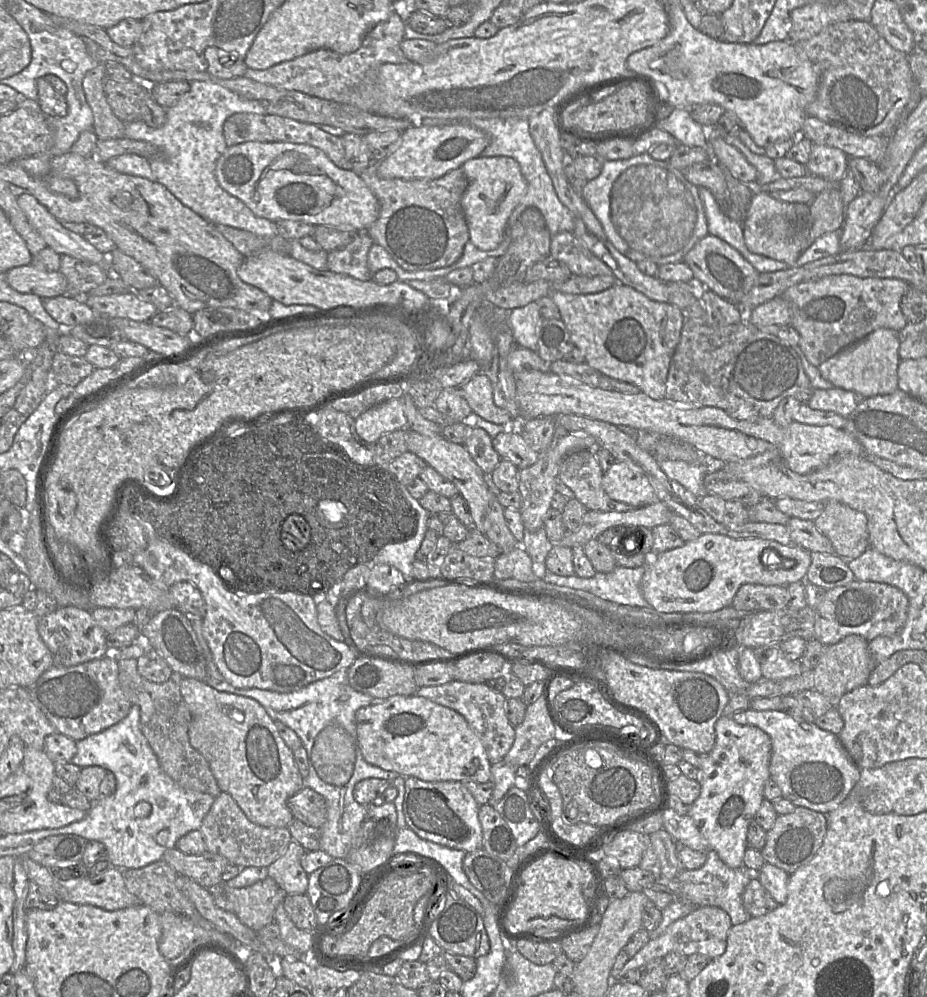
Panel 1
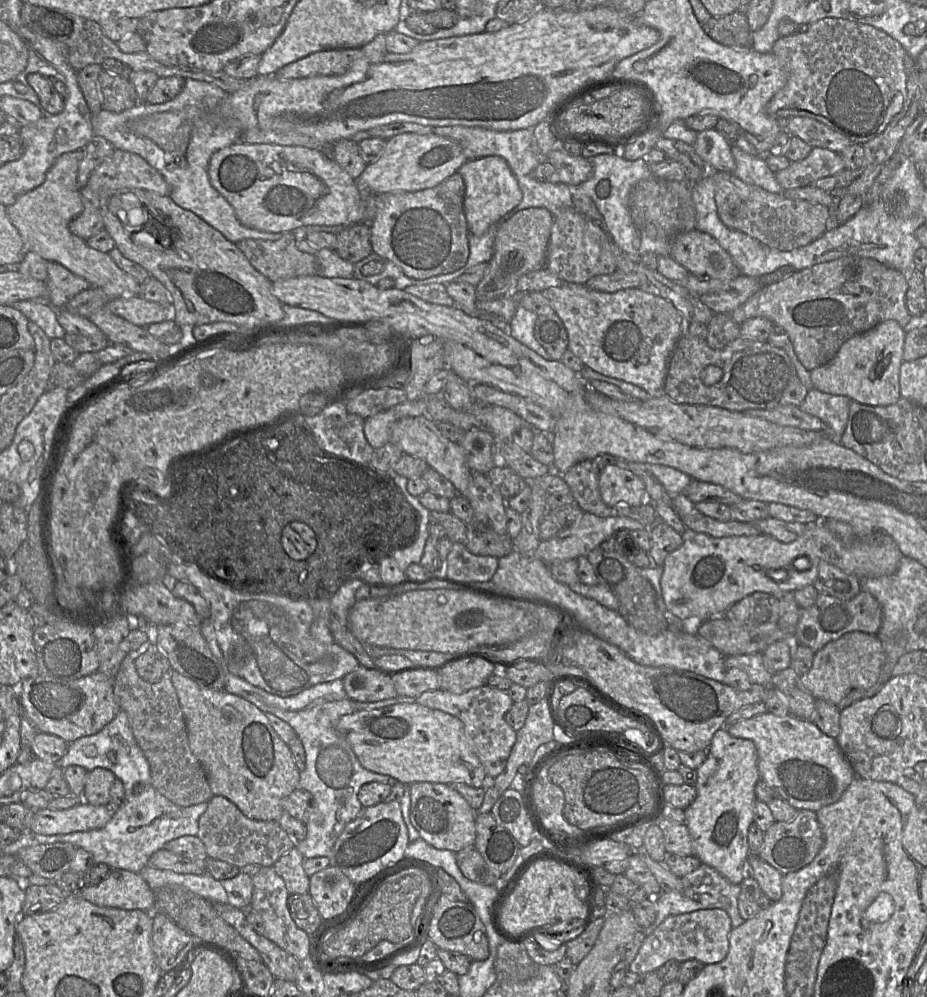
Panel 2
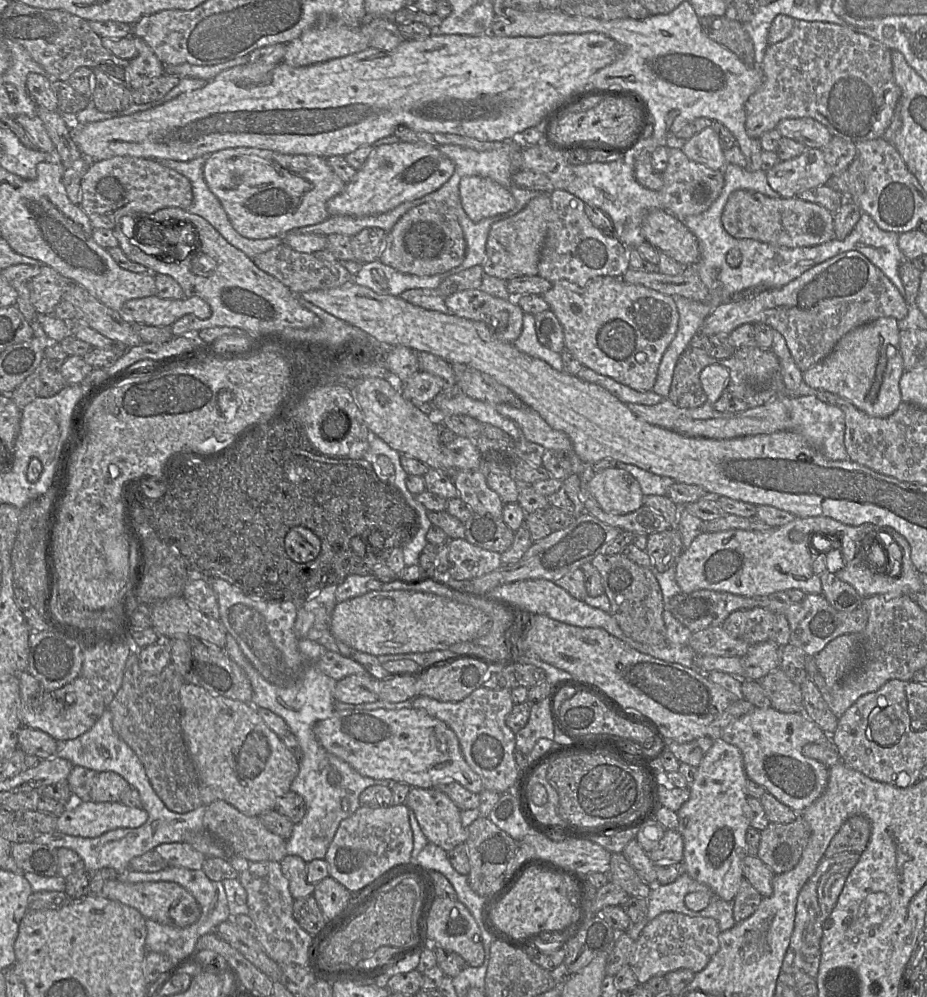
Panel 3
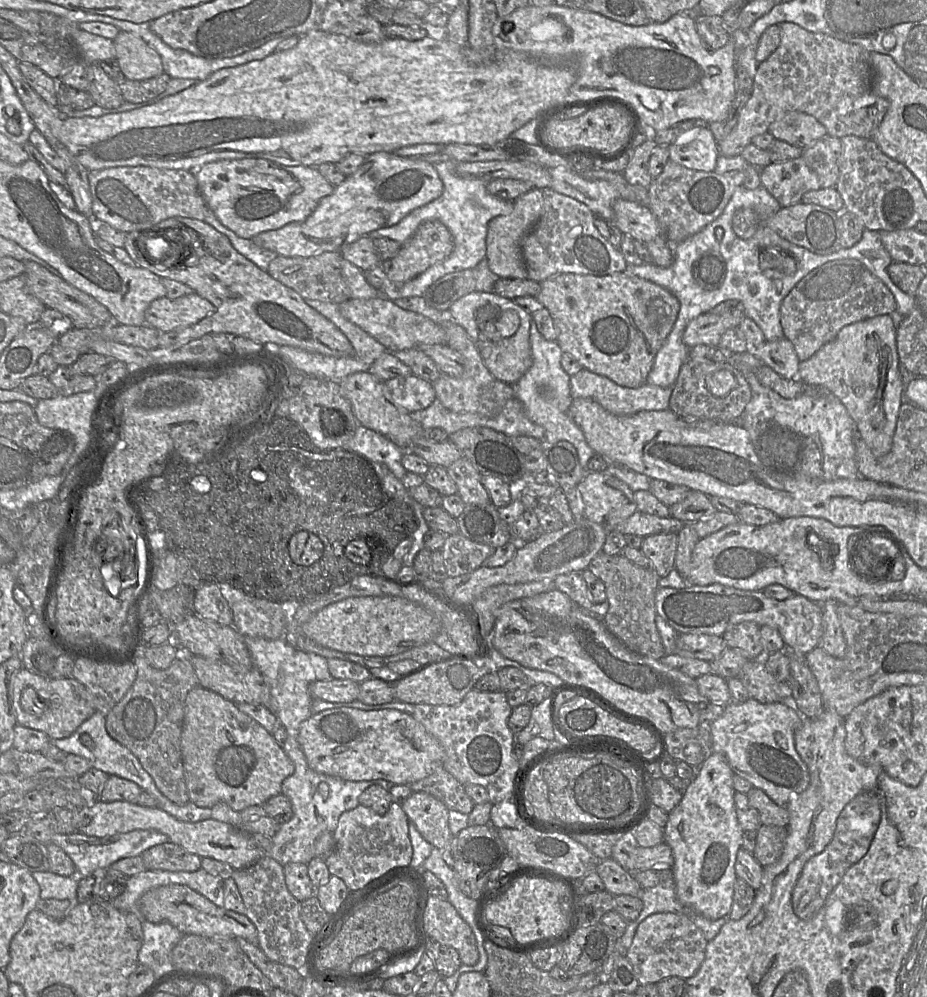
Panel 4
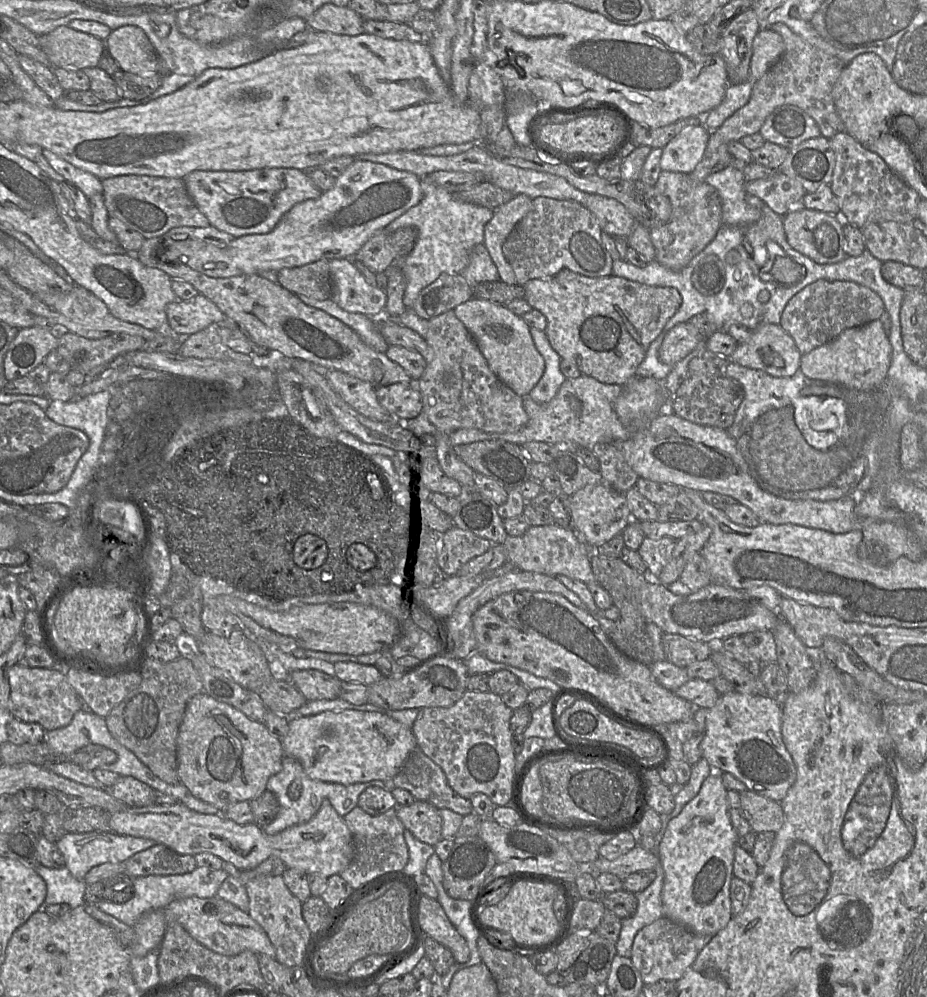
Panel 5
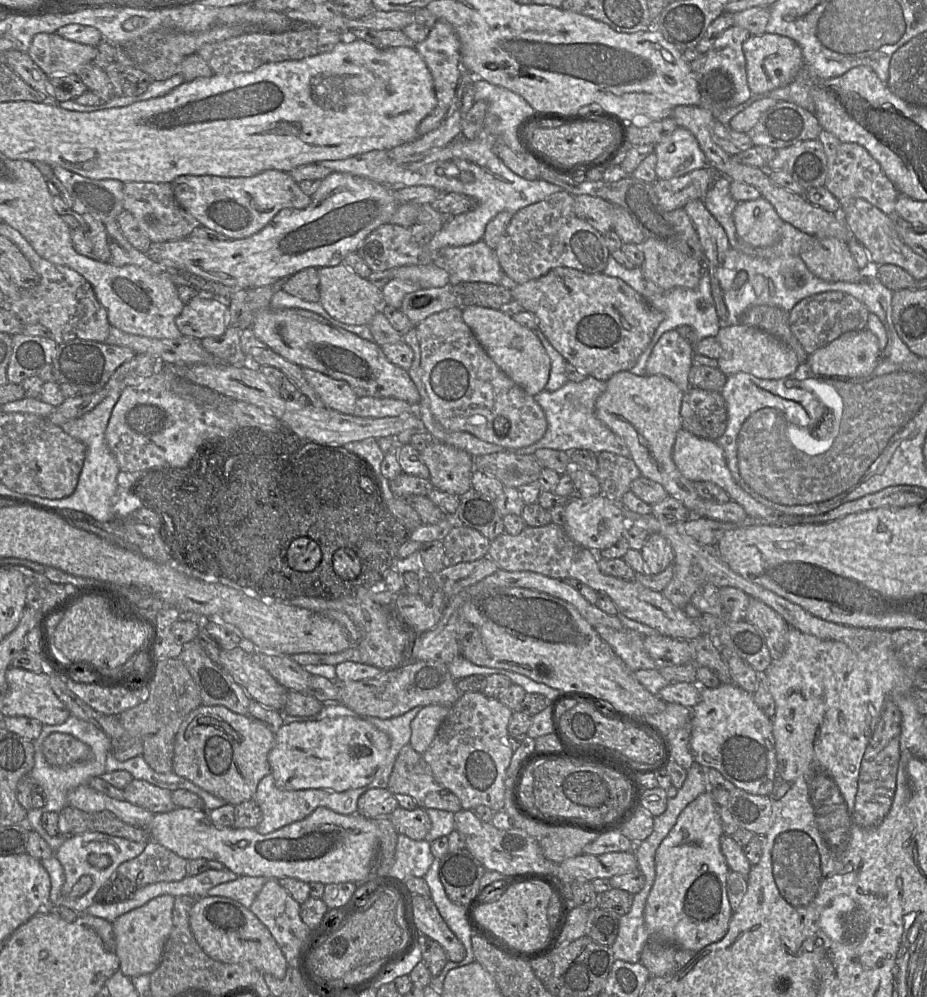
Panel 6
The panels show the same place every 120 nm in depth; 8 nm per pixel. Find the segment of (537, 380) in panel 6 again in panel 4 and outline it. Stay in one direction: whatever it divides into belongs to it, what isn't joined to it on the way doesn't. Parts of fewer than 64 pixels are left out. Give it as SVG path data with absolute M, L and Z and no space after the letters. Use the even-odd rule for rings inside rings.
M474 291L455 301L450 306L449 312L451 320L466 330L480 352L485 366L496 379L514 385L531 367L533 362L530 345L532 314L516 304L514 300L493 292ZM505 310L516 311L520 325L515 334L503 338L496 328L496 321Z

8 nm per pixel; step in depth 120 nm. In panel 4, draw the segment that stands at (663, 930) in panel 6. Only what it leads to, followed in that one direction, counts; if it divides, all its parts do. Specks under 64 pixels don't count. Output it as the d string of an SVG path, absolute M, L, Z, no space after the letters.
M713 752L700 766L698 775L689 783L679 804L668 813L664 842L672 849L672 872L676 896L682 905L689 906L707 919L728 916L733 902L736 881L735 861L742 845L743 830L737 819L733 787L734 772L724 755Z

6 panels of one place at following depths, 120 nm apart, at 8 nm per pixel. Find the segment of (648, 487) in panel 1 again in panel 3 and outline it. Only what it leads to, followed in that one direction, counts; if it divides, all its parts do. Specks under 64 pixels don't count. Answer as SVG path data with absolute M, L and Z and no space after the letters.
M620 468L594 472L587 490L607 513L628 514L644 505L644 494L638 481Z

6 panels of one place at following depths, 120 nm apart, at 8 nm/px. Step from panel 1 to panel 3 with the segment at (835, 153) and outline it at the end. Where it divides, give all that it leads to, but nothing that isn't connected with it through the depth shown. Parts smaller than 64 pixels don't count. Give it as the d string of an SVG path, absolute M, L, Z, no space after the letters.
M806 148L800 156L780 161L766 172L768 184L783 198L795 198L805 190L825 185L831 176L818 148Z

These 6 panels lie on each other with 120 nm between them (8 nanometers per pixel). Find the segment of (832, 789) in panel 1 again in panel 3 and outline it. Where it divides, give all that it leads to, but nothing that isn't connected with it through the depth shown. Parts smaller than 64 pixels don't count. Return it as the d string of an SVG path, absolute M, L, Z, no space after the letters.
M755 707L728 724L722 730L721 738L741 751L749 780L764 786L780 802L797 813L801 813L819 798L827 787L828 767L805 757L802 748L808 743L831 744L831 736L803 712L783 713L772 707Z

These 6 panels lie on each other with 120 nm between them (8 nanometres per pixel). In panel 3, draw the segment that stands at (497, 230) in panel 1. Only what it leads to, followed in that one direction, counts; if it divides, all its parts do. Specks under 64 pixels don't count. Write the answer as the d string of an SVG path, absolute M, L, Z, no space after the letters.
M463 177L460 180L459 192L462 207L473 222L506 213L516 204L506 188L485 177Z

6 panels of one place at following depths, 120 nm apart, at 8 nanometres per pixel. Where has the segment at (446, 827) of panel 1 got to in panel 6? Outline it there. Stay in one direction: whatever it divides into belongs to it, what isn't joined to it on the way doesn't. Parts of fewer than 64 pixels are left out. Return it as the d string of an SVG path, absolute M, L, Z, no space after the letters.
M398 806L389 818L398 834L404 834L413 840L424 840L431 829L430 818L421 807L406 810Z

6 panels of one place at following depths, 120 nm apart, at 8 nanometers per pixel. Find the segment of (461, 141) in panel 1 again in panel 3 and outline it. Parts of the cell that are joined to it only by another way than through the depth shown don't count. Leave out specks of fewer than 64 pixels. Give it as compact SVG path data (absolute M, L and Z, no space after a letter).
M409 142L374 147L364 165L344 190L327 202L329 216L365 217L383 214L404 202L419 199L441 188L454 172L454 163L439 148Z

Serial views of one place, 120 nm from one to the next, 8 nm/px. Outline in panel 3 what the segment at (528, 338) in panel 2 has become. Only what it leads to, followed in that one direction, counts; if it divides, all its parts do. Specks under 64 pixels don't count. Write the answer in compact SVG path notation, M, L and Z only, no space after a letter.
M524 314L521 334L513 344L519 351L547 362L558 371L564 371L561 353L554 352L539 342L533 314Z

